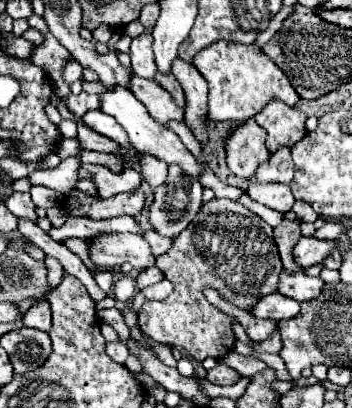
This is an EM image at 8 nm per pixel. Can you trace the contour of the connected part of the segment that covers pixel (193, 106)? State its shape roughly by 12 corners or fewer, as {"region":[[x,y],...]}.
{"region":[[173,60],[185,90],[185,124],[207,144],[207,82],[193,64]]}

